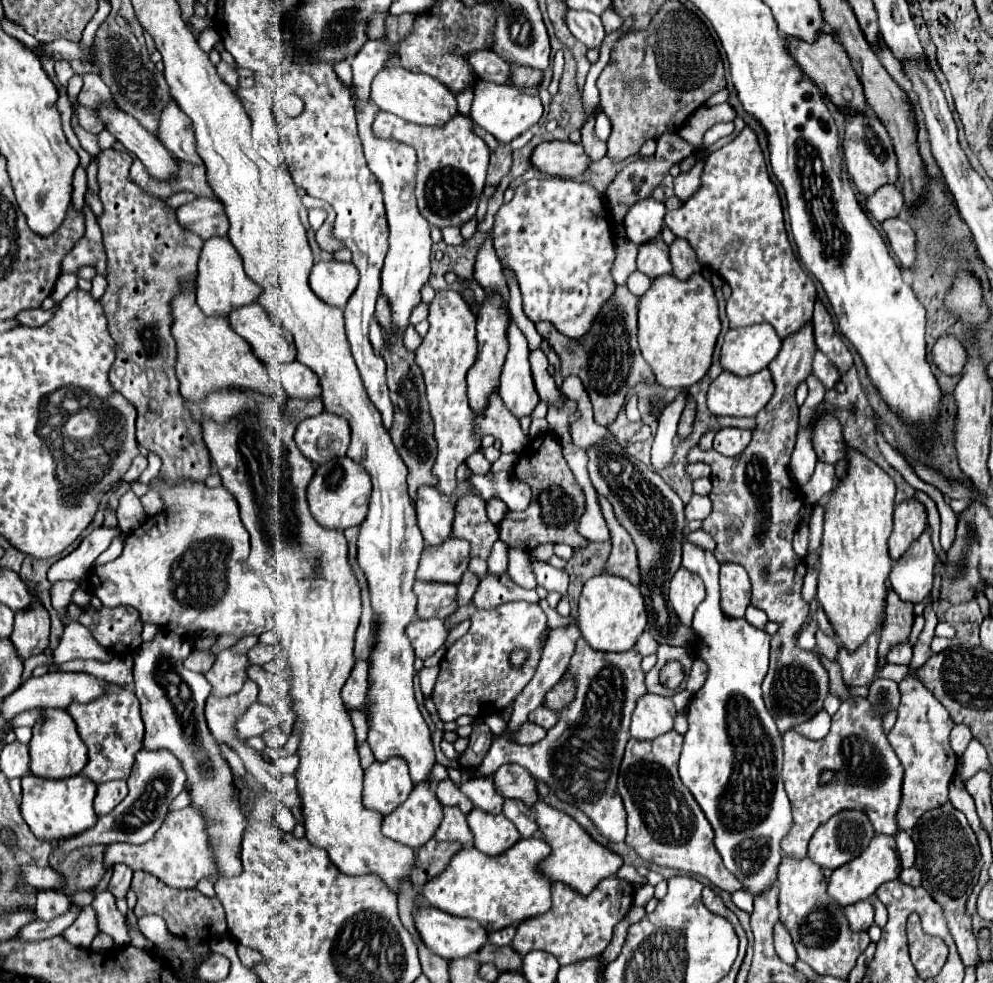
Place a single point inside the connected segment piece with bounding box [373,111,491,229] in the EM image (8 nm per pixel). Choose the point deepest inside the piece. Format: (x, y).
(453, 161)

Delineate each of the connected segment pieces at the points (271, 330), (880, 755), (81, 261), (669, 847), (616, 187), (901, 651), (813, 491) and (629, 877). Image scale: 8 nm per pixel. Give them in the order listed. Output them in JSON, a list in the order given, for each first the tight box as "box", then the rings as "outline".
[{"box":[229,303,295,365],"outline":[[[253,303],[239,307],[229,315],[231,329],[239,333],[253,349],[255,357],[265,365],[283,365],[295,361],[295,343],[291,333],[273,325],[267,311]]]},{"box":[781,695,903,857],"outline":[[[851,695],[843,701],[839,711],[833,715],[833,725],[831,725],[829,735],[821,741],[811,741],[795,733],[795,730],[783,734],[782,741],[784,748],[783,782],[787,797],[791,801],[791,811],[793,811],[793,827],[789,829],[787,837],[783,837],[781,841],[781,849],[785,855],[805,857],[809,839],[815,833],[815,829],[843,809],[863,809],[867,817],[873,821],[879,835],[893,837],[899,831],[895,815],[901,803],[903,765],[887,741],[881,713],[875,713],[867,699]]]},{"box":[61,205,107,277],"outline":[[[85,205],[85,225],[87,225],[85,235],[61,261],[61,273],[77,273],[81,267],[91,265],[99,275],[107,277],[107,255],[101,243],[99,225],[87,205]]]},{"box":[617,731,745,893],"outline":[[[669,731],[655,741],[645,743],[631,739],[627,743],[617,779],[617,791],[627,811],[625,843],[649,863],[687,871],[691,875],[703,875],[715,887],[729,893],[745,891],[743,883],[735,879],[733,873],[727,873],[713,845],[713,829],[709,821],[677,775],[681,743],[683,737],[675,731]]]},{"box":[605,133,695,223],"outline":[[[665,133],[657,139],[657,153],[647,159],[647,161],[633,161],[629,165],[625,165],[617,175],[615,179],[609,183],[607,191],[605,191],[605,199],[609,203],[609,209],[611,209],[611,215],[617,223],[623,223],[623,217],[625,213],[629,211],[629,207],[633,207],[637,201],[643,201],[647,197],[653,195],[653,191],[663,183],[663,177],[671,171],[673,165],[679,165],[683,159],[687,159],[691,153],[695,153],[695,147],[689,145],[687,141],[683,141],[679,137],[679,133]]]},{"box":[889,643,911,665],"outline":[[[903,643],[903,645],[897,645],[891,653],[889,653],[889,663],[901,663],[901,665],[909,665],[911,661],[911,645],[909,643]]]},{"box":[801,461,835,505],"outline":[[[817,461],[815,473],[801,487],[801,493],[809,505],[815,505],[815,503],[823,501],[833,491],[833,485],[835,485],[835,467],[823,465],[821,461]]]},{"box":[616,864,647,885],"outline":[[[623,864],[616,874],[619,878],[626,879],[630,883],[645,885],[647,878],[640,876],[637,869],[632,865]]]}]

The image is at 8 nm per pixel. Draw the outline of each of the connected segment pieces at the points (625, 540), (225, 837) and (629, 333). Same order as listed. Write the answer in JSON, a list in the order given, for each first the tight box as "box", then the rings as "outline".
[{"box":[597,495,641,585],"outline":[[[597,495],[597,499],[601,505],[603,519],[605,519],[609,533],[611,533],[611,539],[613,539],[613,551],[611,551],[609,561],[607,561],[607,571],[613,575],[629,579],[633,585],[639,585],[641,573],[639,573],[637,553],[635,553],[635,545],[631,541],[631,535],[617,523],[613,509],[611,509],[611,503],[601,495]]]},{"box":[133,633,245,877],"outline":[[[157,633],[151,641],[145,641],[135,653],[133,653],[133,661],[135,661],[135,695],[141,703],[141,717],[145,723],[145,739],[143,739],[143,747],[145,749],[171,749],[171,753],[175,753],[175,757],[179,757],[179,761],[183,761],[183,769],[187,769],[187,785],[191,789],[191,803],[199,809],[203,809],[203,813],[207,815],[209,827],[207,833],[211,835],[211,841],[215,845],[215,853],[217,853],[217,865],[219,865],[219,877],[223,875],[235,875],[239,873],[241,865],[239,865],[239,849],[241,849],[241,837],[245,831],[245,817],[241,813],[239,807],[239,799],[237,789],[233,787],[233,773],[227,765],[227,761],[221,757],[217,741],[211,737],[211,731],[207,729],[207,723],[203,721],[203,705],[211,693],[211,685],[209,681],[199,675],[199,673],[191,673],[189,669],[183,667],[185,657],[191,653],[191,645],[185,637],[179,637],[175,633]]]},{"box":[535,287,655,427],"outline":[[[617,287],[611,301],[607,301],[595,319],[591,333],[587,333],[587,337],[583,337],[579,343],[563,337],[551,323],[535,323],[539,335],[547,339],[547,343],[559,355],[563,377],[577,375],[583,381],[593,403],[595,423],[601,427],[609,427],[615,421],[631,387],[635,387],[639,381],[655,381],[653,371],[645,363],[637,345],[637,303],[639,299],[627,287]]]}]

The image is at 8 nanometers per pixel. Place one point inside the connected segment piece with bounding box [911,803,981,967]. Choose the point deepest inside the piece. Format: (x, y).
(948, 856)

